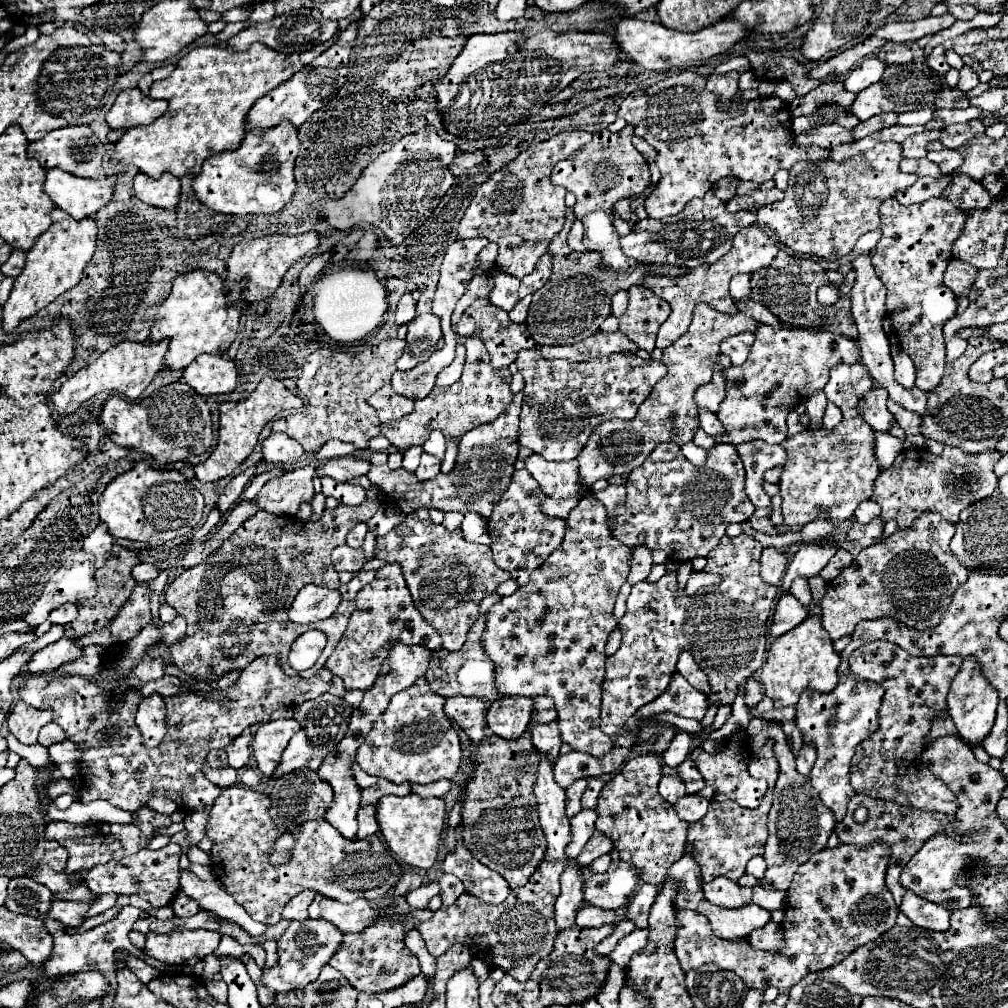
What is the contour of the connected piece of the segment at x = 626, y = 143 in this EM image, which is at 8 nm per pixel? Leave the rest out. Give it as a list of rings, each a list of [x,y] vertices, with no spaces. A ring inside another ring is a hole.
[[[626,125],[618,133],[610,133],[608,129],[604,129],[596,133],[592,141],[584,149],[580,149],[580,153],[574,153],[574,157],[570,157],[568,161],[556,163],[552,169],[552,183],[564,185],[578,199],[574,215],[584,225],[586,249],[602,253],[602,261],[618,273],[632,273],[638,263],[626,257],[620,249],[620,235],[612,227],[612,209],[620,199],[638,197],[650,187],[648,163],[642,153],[634,149],[632,135],[634,131],[630,125]]]

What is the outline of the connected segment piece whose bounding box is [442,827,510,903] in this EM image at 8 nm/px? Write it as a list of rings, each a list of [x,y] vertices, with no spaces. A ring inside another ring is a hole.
[[[462,827],[456,829],[456,839],[456,853],[448,853],[444,859],[444,873],[456,875],[464,883],[466,893],[486,903],[502,903],[510,893],[504,877],[472,857],[472,853],[462,845]]]

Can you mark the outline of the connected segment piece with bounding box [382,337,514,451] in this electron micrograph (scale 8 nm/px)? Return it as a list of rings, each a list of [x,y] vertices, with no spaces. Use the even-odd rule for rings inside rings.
[[[470,337],[464,341],[466,345],[466,363],[460,381],[456,381],[452,387],[434,387],[428,397],[416,399],[416,407],[412,413],[398,421],[382,423],[382,435],[388,437],[388,441],[398,449],[406,451],[414,445],[424,445],[428,435],[434,429],[440,429],[446,439],[460,441],[460,437],[474,429],[476,425],[494,421],[512,401],[514,393],[510,391],[510,371],[508,369],[494,369],[490,365],[488,351],[484,349],[484,343],[478,337]]]

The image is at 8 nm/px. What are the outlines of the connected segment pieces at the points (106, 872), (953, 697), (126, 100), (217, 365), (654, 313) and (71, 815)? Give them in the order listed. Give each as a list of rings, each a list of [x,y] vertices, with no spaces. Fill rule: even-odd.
[[[170,843],[168,847],[158,851],[144,849],[140,853],[134,853],[132,857],[92,867],[84,877],[84,885],[92,893],[138,893],[148,899],[152,907],[166,907],[172,903],[176,891],[180,889],[180,855],[182,849],[176,843]]]
[[[974,657],[964,659],[958,675],[952,681],[946,703],[948,703],[948,713],[950,713],[950,717],[956,725],[962,741],[968,743],[968,745],[982,743],[984,737],[990,733],[990,729],[994,725],[998,693],[996,693],[996,689],[992,689],[992,685],[988,683],[988,679],[982,673],[982,665],[978,665],[978,661]]]
[[[124,89],[112,109],[106,115],[106,121],[112,129],[130,129],[136,125],[150,125],[156,119],[156,101],[142,95],[140,89]]]
[[[200,355],[184,369],[186,383],[204,397],[232,393],[238,385],[238,371],[232,359],[218,355]]]
[[[642,285],[630,287],[628,295],[628,311],[620,317],[620,331],[640,349],[652,353],[658,327],[668,317],[670,305]]]
[[[74,801],[68,809],[58,809],[54,803],[46,807],[46,817],[52,821],[68,821],[68,823],[130,823],[132,815],[124,813],[122,809],[116,809],[108,805],[106,801],[94,801],[94,803],[82,803]]]

